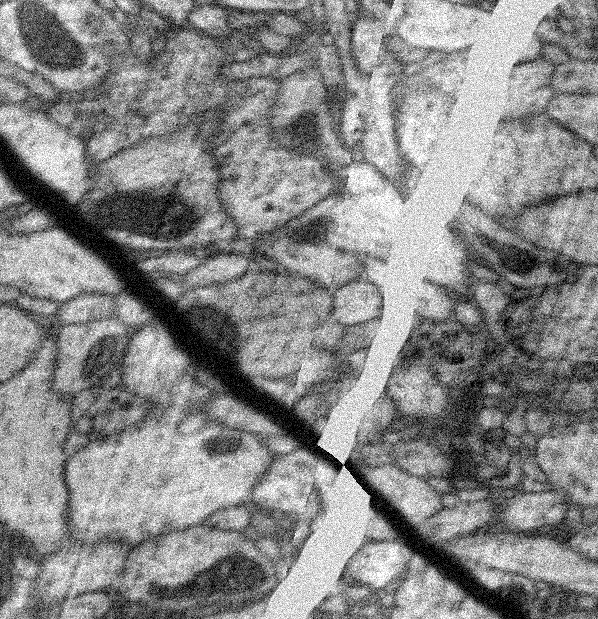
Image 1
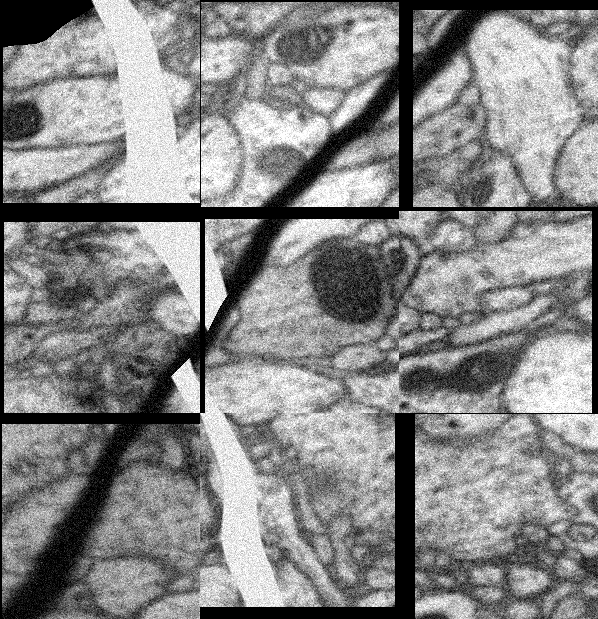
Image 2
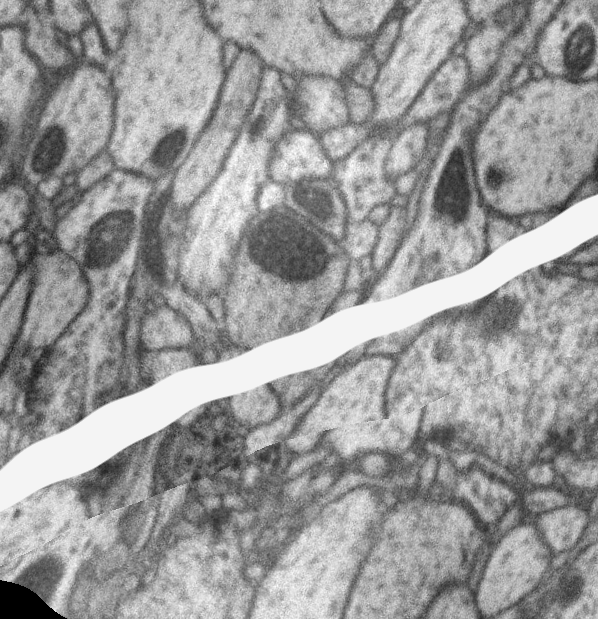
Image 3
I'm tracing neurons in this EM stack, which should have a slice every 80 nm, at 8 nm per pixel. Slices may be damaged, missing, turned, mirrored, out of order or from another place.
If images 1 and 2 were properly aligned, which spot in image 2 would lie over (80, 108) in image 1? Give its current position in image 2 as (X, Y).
(557, 457)

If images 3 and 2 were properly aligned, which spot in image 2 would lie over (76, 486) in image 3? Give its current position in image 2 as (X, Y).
(36, 290)

